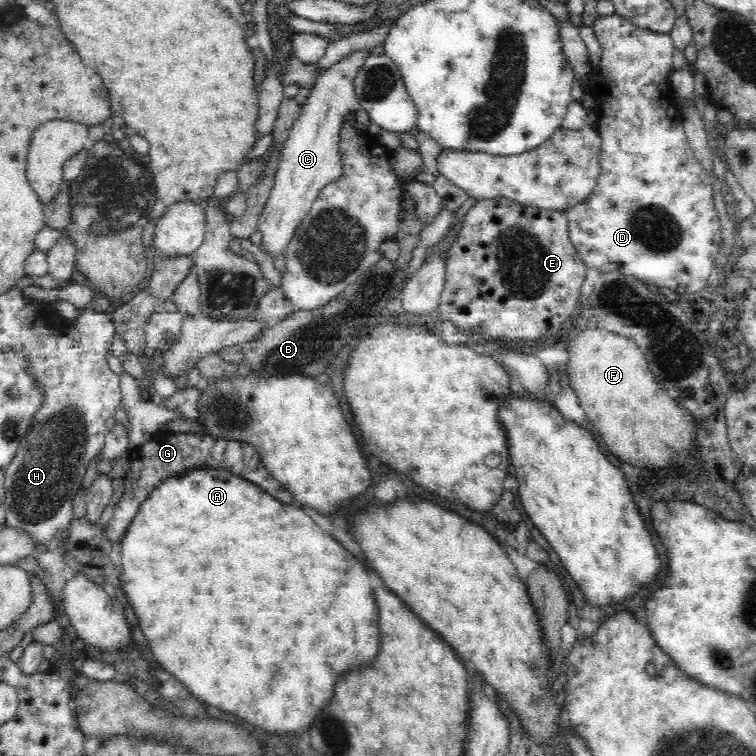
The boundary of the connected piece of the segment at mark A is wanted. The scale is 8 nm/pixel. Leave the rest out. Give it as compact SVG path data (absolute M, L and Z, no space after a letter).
M196 468L191 471L180 472L180 474L171 475L167 479L164 479L161 483L151 489L148 498L145 499L140 505L140 510L136 513L136 516L130 523L124 538L121 540L121 559L124 567L123 575L120 577L120 582L123 592L128 596L128 602L132 604L132 608L136 610L137 620L139 620L140 628L144 633L144 636L148 638L150 642L150 648L158 660L158 664L170 672L172 676L176 676L198 700L214 706L214 708L220 708L224 712L230 712L231 715L242 719L248 725L262 729L268 732L268 734L302 734L308 730L308 726L312 726L312 718L316 718L316 714L320 714L320 710L328 704L328 698L332 698L332 690L336 688L336 678L340 678L340 674L344 674L344 670L352 670L352 666L364 666L364 662L372 662L372 658L376 658L376 650L380 648L380 632L378 632L378 614L376 614L377 604L373 592L373 580L369 571L358 563L356 557L352 556L350 552L346 552L338 542L334 542L332 537L326 536L312 520L310 516L306 516L306 513L298 508L292 508L292 506L286 506L278 500L274 500L274 497L268 496L266 491L263 491L259 486L252 484L248 479L243 479L239 475L233 475L231 471L224 469L208 469L208 468Z

